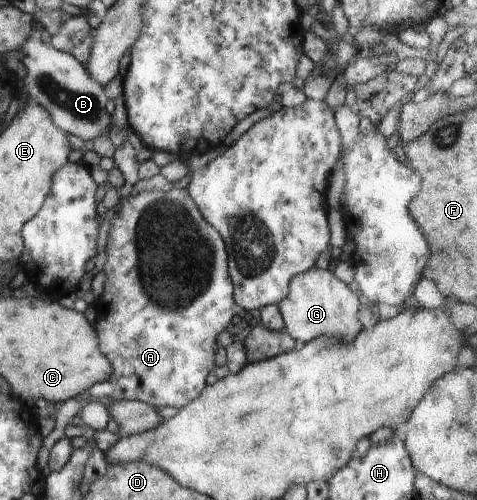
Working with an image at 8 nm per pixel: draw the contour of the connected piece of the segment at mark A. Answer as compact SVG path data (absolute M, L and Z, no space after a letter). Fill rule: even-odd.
M124 185L116 189L119 191L121 204L115 216L110 220L107 246L105 248L106 253L108 253L108 259L106 259L106 263L103 266L105 282L102 295L100 296L100 301L104 303L100 309L104 309L107 312L100 313L98 315L100 318L96 319L96 327L100 327L99 338L101 351L110 360L111 366L114 368L114 373L108 381L96 384L93 393L88 391L85 396L72 398L67 404L69 405L70 412L77 414L83 410L83 401L86 403L96 402L109 406L114 402L138 400L155 408L176 407L180 409L182 406L186 406L188 402L192 402L198 398L202 391L206 389L208 373L214 369L216 337L226 329L226 325L230 323L230 319L234 315L242 316L242 313L245 313L245 317L247 317L248 313L247 311L242 311L242 307L236 305L236 301L234 301L234 288L229 274L228 254L226 253L223 239L220 237L218 231L204 219L204 215L199 210L199 206L195 203L195 200L191 198L191 192L187 188L172 188L167 192L163 192L162 190L141 191L133 195L130 194L129 196Z

